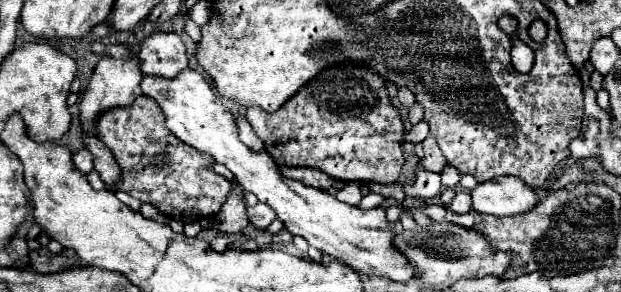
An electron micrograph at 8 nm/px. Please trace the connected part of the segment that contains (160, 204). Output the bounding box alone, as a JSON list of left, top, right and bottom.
[96,95,230,223]

